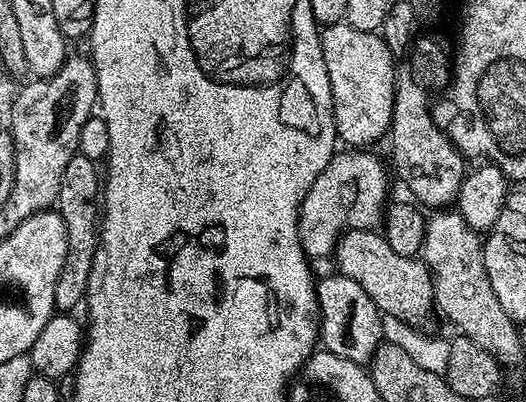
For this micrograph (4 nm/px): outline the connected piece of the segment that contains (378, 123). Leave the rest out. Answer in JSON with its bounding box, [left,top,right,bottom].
[320,21,397,149]

